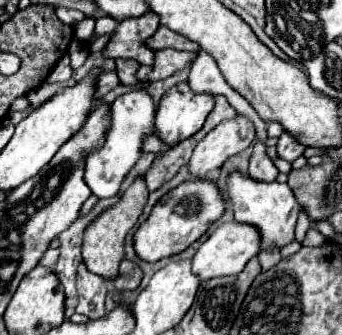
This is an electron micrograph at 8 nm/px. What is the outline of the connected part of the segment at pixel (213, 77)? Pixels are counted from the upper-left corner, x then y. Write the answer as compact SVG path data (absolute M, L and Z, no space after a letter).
M202 48L198 50L196 58L190 64L188 82L190 82L190 88L194 92L208 92L208 94L226 96L228 102L236 108L238 114L246 114L248 118L254 120L258 140L262 140L264 143L267 141L267 123L256 116L256 111L232 86L228 86L228 82L224 80L222 72L216 66L216 60L206 50L202 50Z

